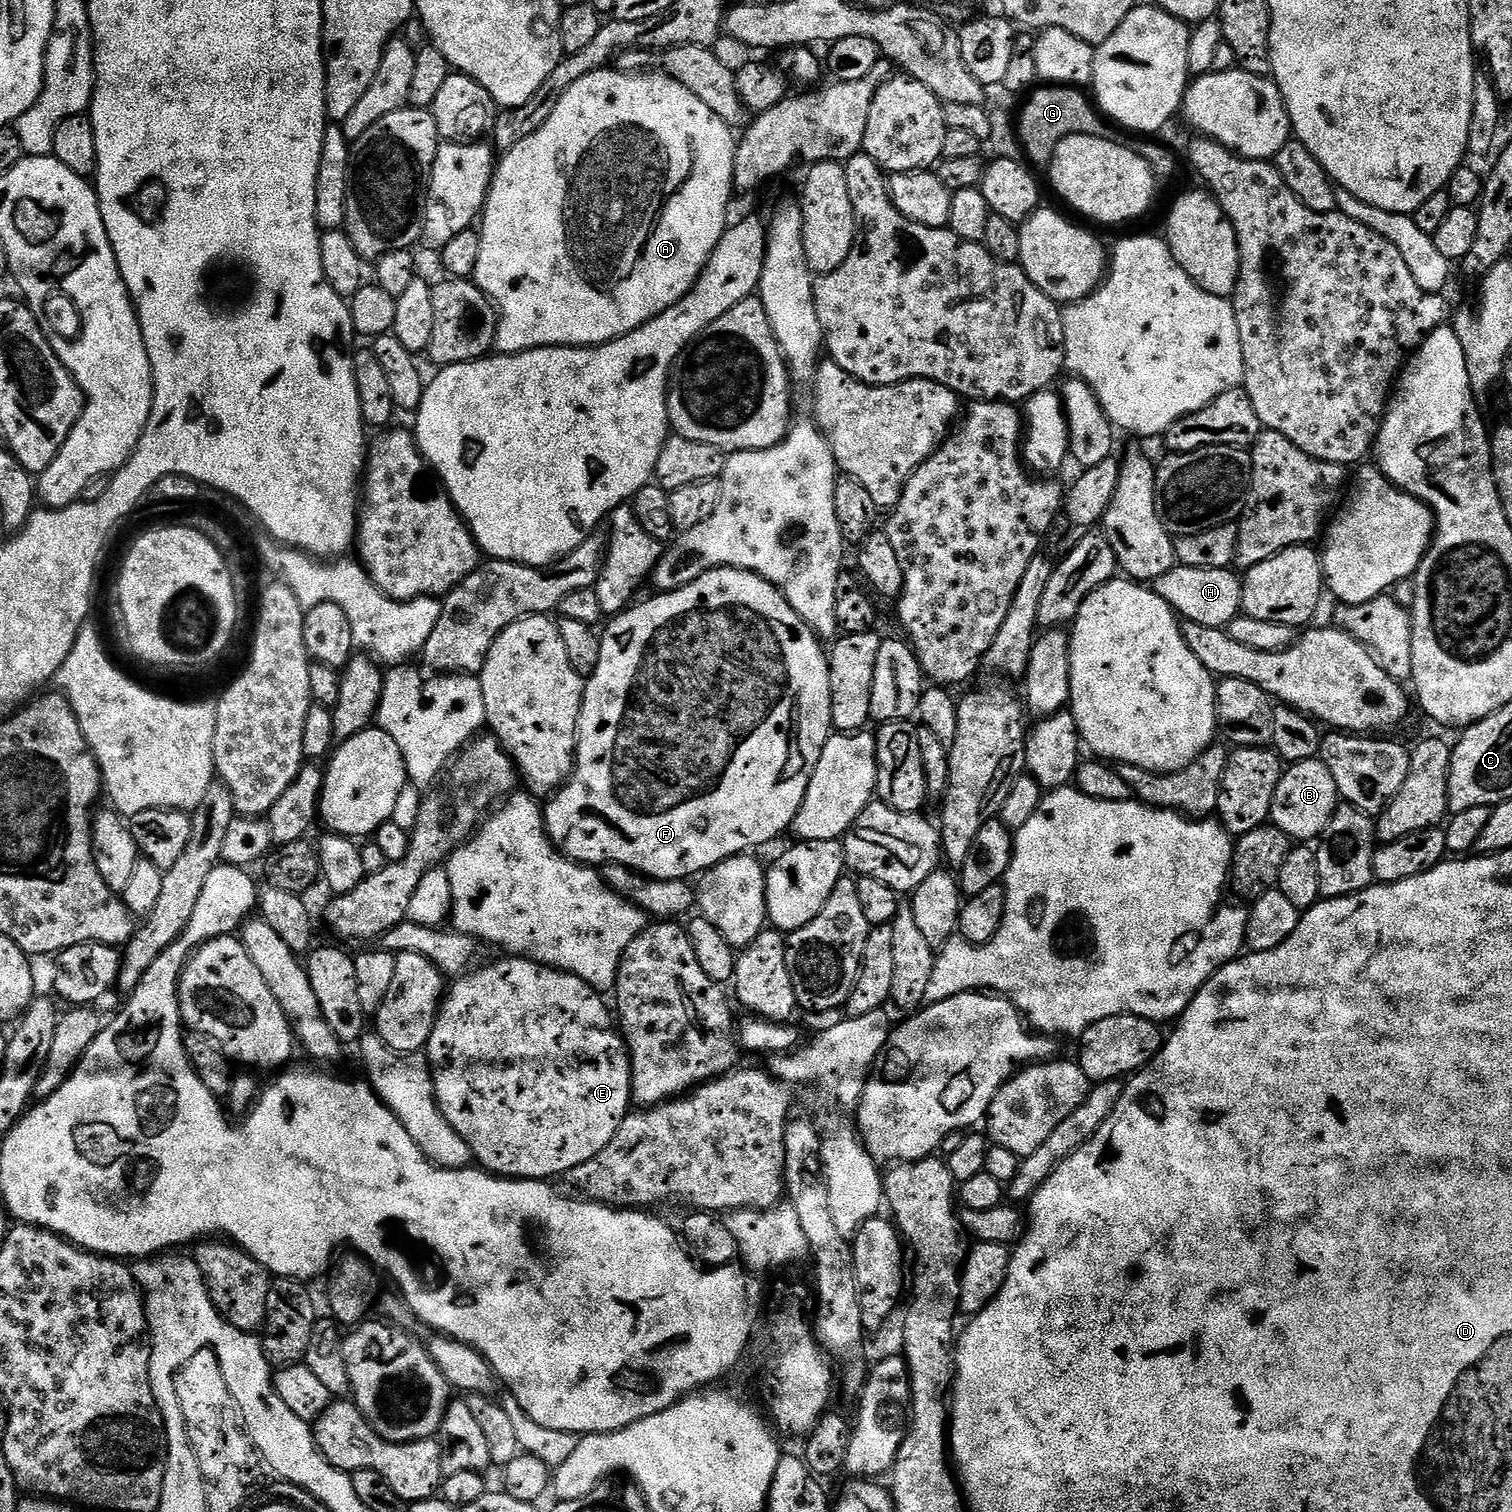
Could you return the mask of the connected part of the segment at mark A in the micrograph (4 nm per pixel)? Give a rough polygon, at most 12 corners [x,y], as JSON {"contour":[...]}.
{"contour":[[673,76],[578,78],[499,157],[495,351],[670,310],[737,137]]}

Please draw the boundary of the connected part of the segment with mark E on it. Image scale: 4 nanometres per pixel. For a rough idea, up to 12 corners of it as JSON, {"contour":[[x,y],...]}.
{"contour":[[527,958],[447,989],[426,1059],[493,1176],[590,1162],[632,1104],[605,997]]}

